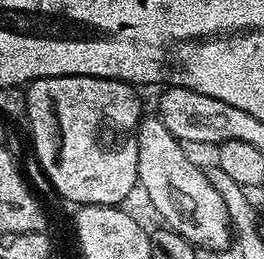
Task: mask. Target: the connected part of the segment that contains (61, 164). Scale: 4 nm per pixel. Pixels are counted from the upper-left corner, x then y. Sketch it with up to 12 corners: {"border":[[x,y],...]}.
{"border":[[47,76],[27,131],[73,206],[137,191],[140,96]]}

